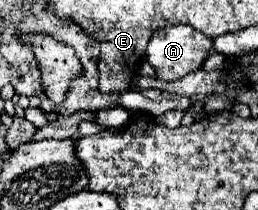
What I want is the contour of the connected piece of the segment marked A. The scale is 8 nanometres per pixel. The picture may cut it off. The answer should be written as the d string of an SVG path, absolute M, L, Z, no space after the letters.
M172 25L172 27L160 29L158 33L154 33L154 37L150 39L148 49L146 49L146 59L156 69L156 79L176 81L176 79L182 79L188 73L198 71L212 49L214 49L214 41L210 37L206 37L204 33L196 31L194 27Z

